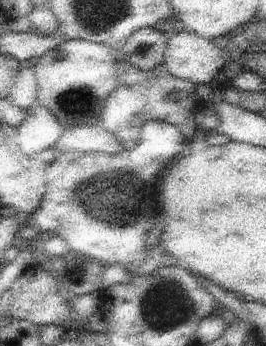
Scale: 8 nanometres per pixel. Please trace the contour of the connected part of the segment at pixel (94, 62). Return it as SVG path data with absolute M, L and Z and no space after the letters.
M66 39L43 54L34 70L39 84L37 101L62 124L98 125L103 104L119 85L116 51L110 46L82 39Z

